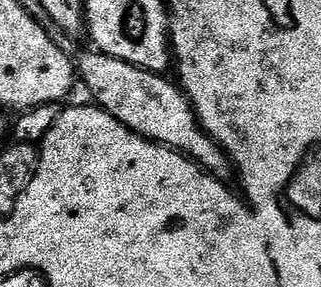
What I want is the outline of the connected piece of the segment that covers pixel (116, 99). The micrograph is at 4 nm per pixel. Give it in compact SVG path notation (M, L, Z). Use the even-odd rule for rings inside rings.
M101 52L94 54L82 54L76 58L76 74L79 79L86 81L86 86L90 89L90 94L95 103L107 110L112 116L124 123L130 130L136 131L140 136L158 142L162 146L171 146L173 150L180 151L194 162L197 162L202 169L215 176L226 176L231 173L232 163L226 156L225 150L202 129L198 115L195 114L190 99L173 81L169 82L169 77L161 74L154 74L150 70L142 70L138 66L128 64L124 60L116 60L112 56Z

